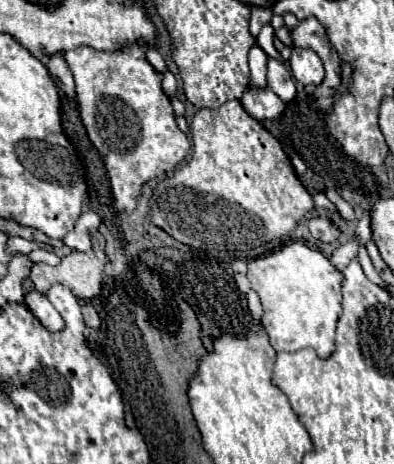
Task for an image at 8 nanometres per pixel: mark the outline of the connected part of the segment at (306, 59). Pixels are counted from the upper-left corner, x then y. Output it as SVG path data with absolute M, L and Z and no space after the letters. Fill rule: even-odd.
M293 49L289 67L291 67L293 77L303 85L319 85L325 77L323 63L319 55L311 49Z

